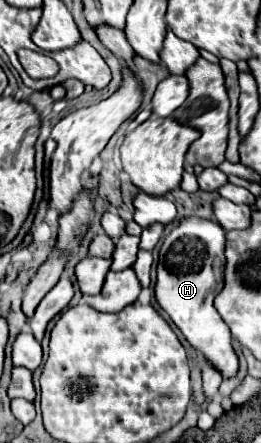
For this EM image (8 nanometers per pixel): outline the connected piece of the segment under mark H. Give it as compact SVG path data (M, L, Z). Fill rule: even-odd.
M187 217L181 219L179 227L175 227L163 241L161 253L159 253L159 265L157 265L157 283L155 283L155 297L161 305L161 309L171 317L171 321L179 327L179 331L185 335L185 339L199 349L213 367L221 371L223 377L233 377L237 373L239 361L231 347L231 331L217 313L213 299L223 287L223 269L225 269L225 229L211 219L201 217Z

